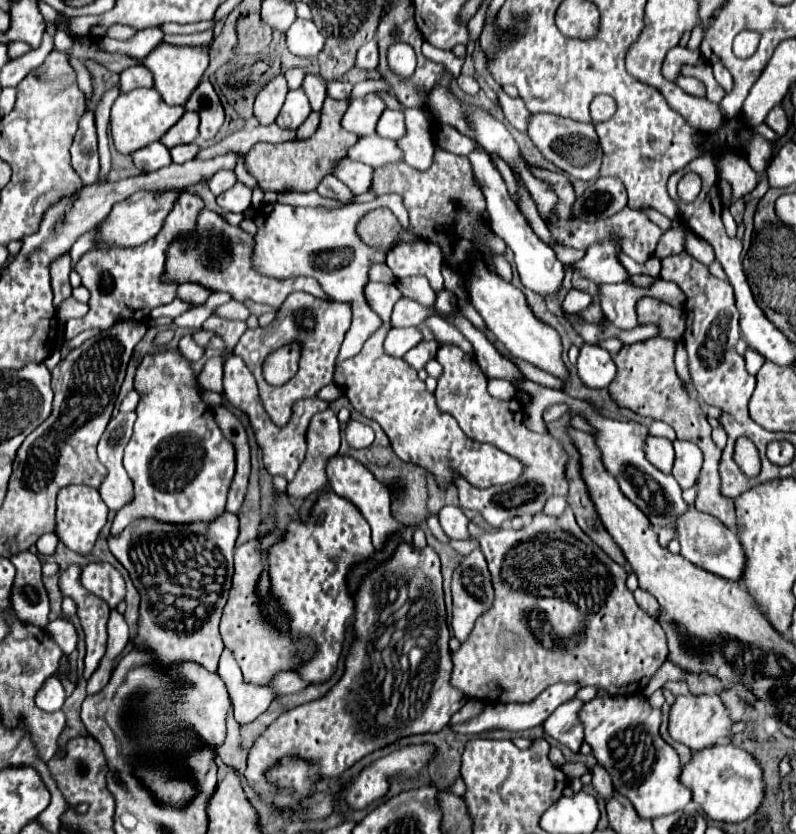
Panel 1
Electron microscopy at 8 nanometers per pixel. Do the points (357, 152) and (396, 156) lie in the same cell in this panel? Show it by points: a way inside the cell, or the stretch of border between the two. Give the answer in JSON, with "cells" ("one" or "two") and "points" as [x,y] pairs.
{"cells":"one","points":[[377,157]]}

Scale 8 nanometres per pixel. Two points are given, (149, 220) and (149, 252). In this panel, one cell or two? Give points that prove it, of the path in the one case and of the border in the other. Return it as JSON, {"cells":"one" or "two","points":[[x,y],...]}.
{"cells":"two","points":[[96,243],[125,248],[143,245],[147,240],[157,236],[163,229],[165,220],[171,213],[175,202],[180,198],[180,195]]}

